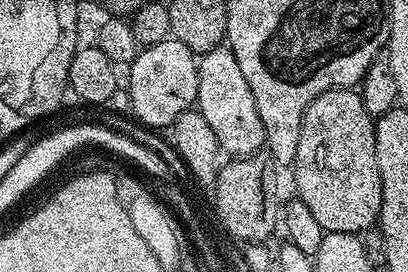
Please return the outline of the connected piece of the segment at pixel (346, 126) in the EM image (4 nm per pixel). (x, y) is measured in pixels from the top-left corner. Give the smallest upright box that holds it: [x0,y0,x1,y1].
[293,88,381,234]

